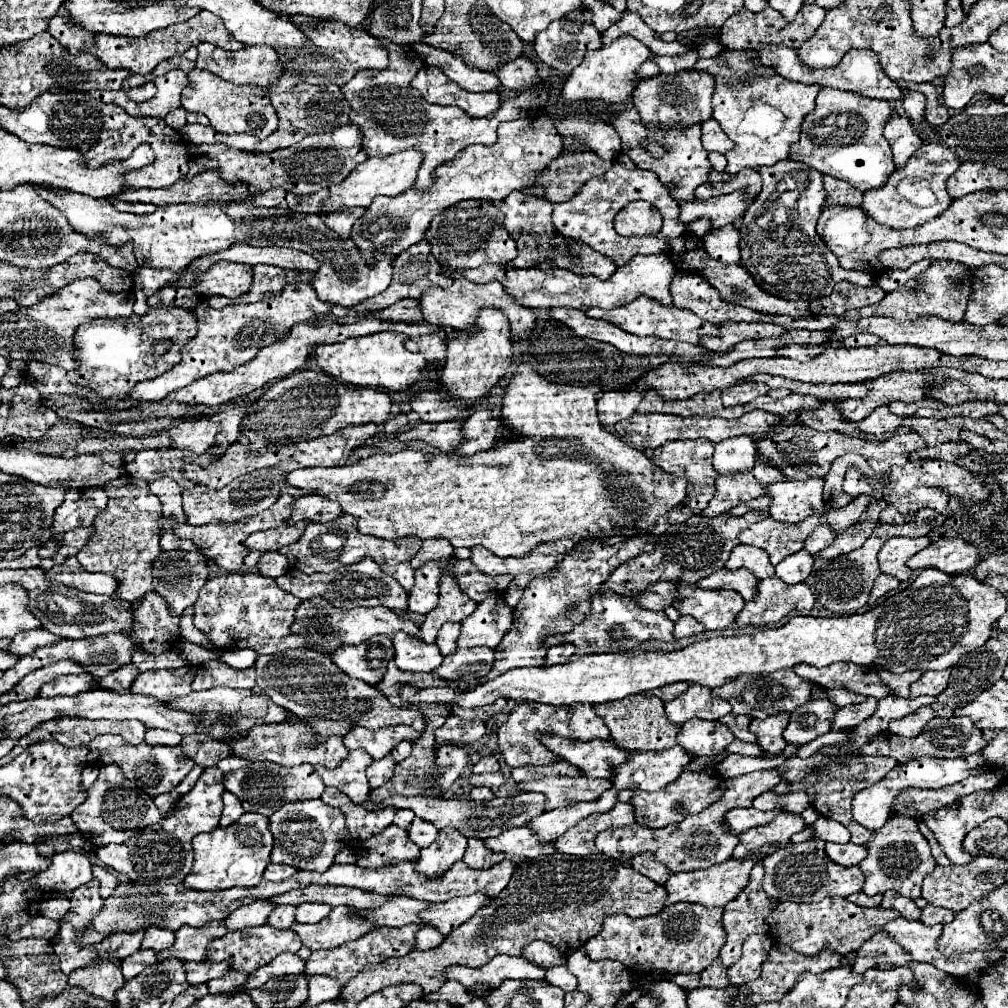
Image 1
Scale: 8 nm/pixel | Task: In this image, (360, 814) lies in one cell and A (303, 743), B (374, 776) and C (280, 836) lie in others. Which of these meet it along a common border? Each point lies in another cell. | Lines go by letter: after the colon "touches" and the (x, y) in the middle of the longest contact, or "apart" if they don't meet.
A: apart
B: apart
C: touches (344, 817)

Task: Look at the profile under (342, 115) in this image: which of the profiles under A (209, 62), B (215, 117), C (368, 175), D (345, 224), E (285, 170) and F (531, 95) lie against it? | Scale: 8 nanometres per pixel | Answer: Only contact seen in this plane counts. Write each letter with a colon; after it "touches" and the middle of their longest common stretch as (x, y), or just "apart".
A: touches (276, 81)
B: touches (277, 115)
C: apart
D: apart
E: touches (298, 141)
F: touches (347, 101)

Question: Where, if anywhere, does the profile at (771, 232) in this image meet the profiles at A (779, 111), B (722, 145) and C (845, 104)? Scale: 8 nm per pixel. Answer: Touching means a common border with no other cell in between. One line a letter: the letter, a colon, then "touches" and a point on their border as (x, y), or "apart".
A: touches (772, 164)
B: apart
C: touches (807, 165)

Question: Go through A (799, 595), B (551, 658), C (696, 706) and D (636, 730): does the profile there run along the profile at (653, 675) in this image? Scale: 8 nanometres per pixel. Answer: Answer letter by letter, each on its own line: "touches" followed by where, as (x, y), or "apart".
A: touches (760, 627)
B: touches (559, 664)
C: touches (701, 685)
D: touches (619, 699)

